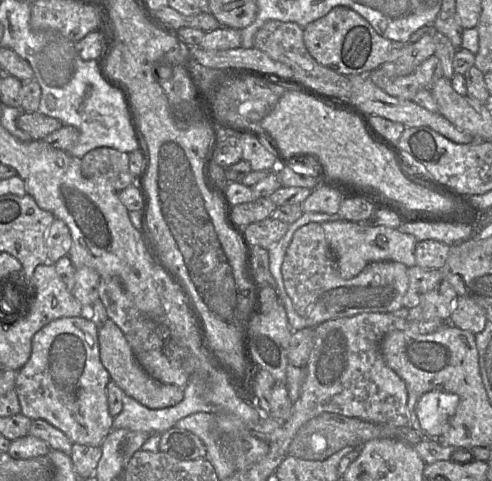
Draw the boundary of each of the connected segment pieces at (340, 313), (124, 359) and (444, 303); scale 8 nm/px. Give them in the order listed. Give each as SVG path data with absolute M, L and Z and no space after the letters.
M310 222L298 228L286 250L281 272L287 295L298 315L303 317L311 328L328 321L352 317L362 313L393 313L403 307L403 300L409 286L407 267L399 262L378 261L369 263L351 279L339 276L337 264L320 223Z
M111 319L98 328L98 342L102 365L125 394L150 409L175 406L183 400L184 389L155 380L141 367L123 332Z
M442 280L436 287L421 297L416 307L409 309L406 319L428 321L440 318L448 321L457 297L454 288L447 281Z

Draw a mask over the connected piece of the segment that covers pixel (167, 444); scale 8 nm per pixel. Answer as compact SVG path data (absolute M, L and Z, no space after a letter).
M176 426L161 433L159 450L179 460L195 460L207 455L207 448L197 435Z

